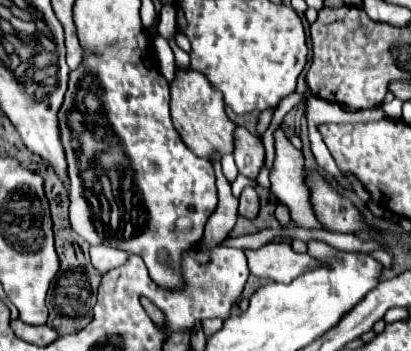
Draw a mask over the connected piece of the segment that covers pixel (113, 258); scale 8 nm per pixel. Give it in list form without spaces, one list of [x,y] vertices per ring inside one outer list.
[[[91,246],[91,262],[99,272],[107,272],[115,266],[125,264],[129,258],[127,252],[117,250],[117,248],[107,248],[107,246]]]

